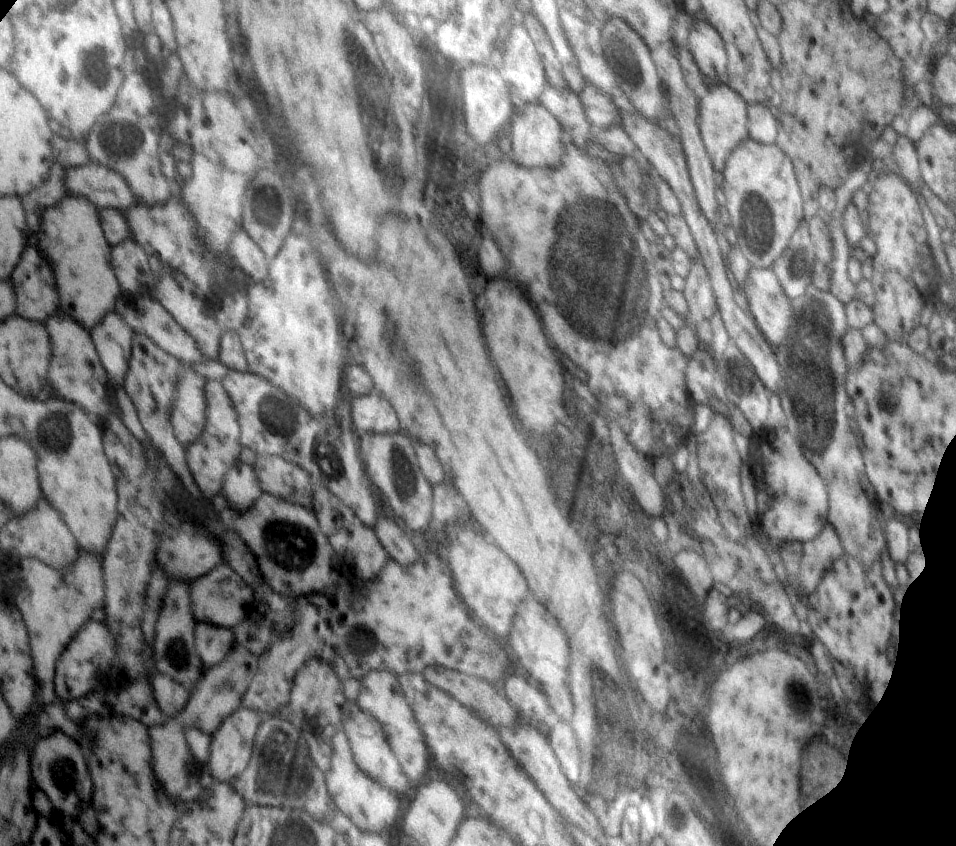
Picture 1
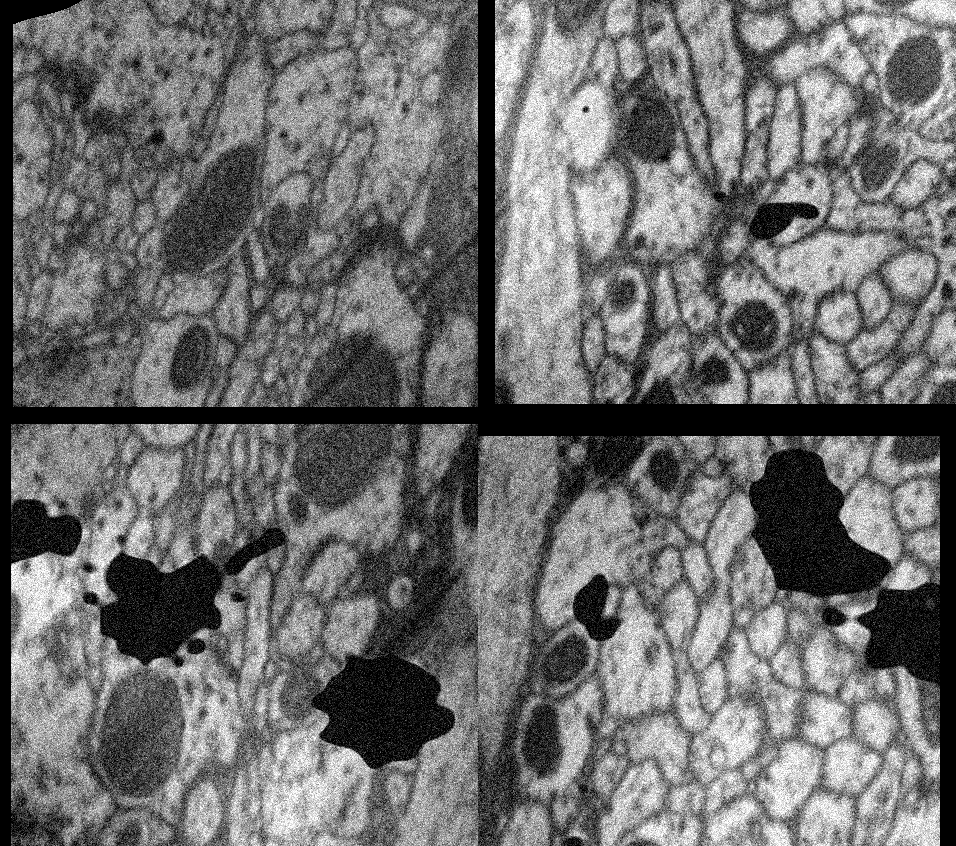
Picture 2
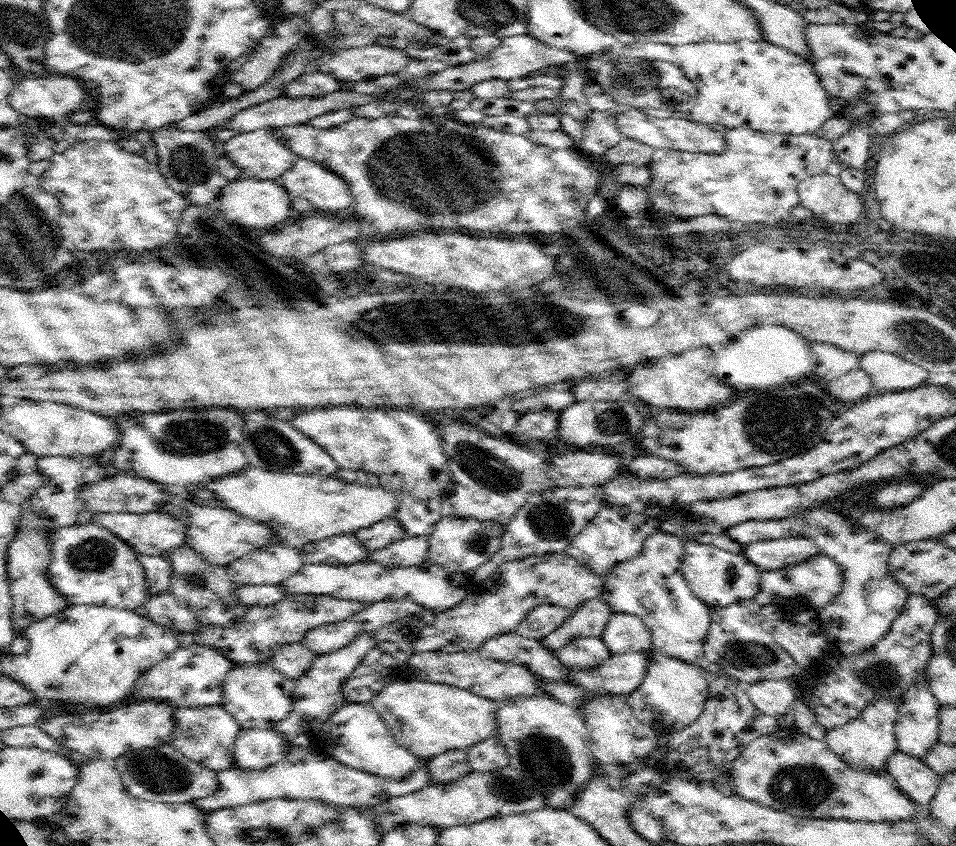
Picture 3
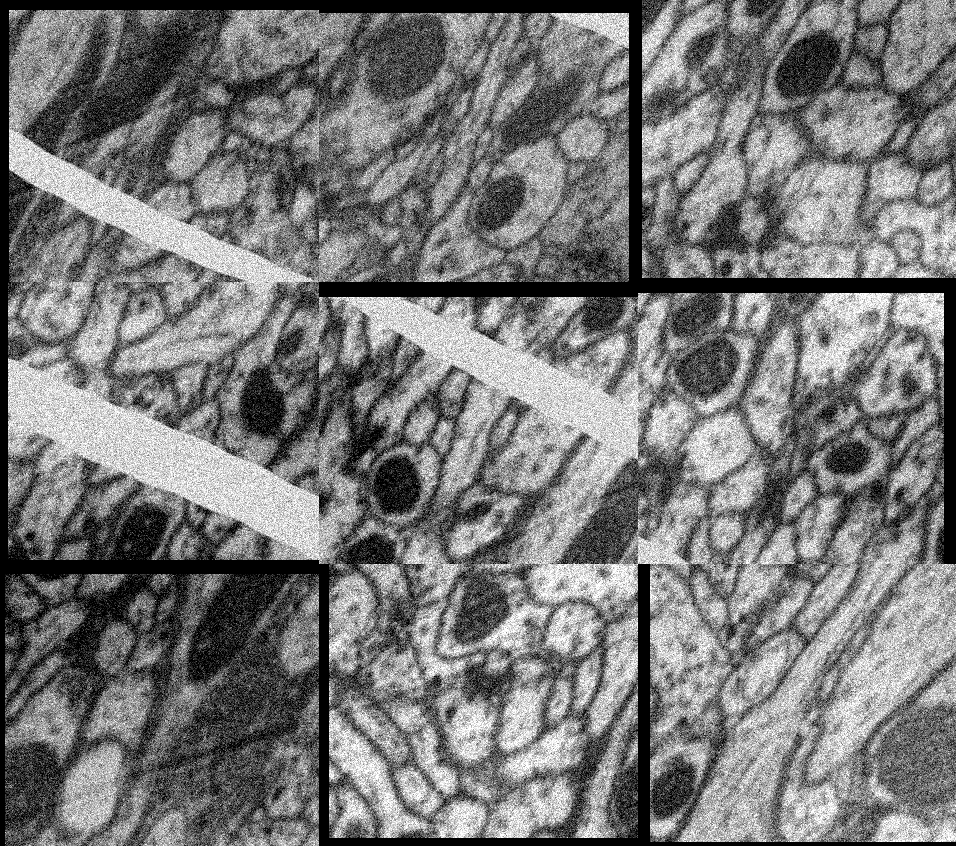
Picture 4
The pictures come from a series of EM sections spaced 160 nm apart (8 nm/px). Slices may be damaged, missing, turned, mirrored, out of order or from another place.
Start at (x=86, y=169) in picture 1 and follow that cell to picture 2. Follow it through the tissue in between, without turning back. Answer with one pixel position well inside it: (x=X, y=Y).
(x=657, y=736)

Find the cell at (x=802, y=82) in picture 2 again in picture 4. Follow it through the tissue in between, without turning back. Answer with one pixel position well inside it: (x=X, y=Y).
(x=526, y=688)

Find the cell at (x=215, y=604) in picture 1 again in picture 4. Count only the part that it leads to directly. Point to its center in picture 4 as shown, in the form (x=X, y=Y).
(x=880, y=262)

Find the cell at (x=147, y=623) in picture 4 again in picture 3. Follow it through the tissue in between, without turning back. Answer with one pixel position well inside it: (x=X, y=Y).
(x=537, y=425)

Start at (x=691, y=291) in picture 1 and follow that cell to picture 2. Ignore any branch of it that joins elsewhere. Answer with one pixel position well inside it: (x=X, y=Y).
(x=243, y=373)

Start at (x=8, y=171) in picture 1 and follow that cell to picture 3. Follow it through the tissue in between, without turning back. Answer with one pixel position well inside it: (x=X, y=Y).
(x=90, y=654)

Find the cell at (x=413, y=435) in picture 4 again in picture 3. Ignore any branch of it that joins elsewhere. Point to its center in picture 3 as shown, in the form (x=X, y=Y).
(x=409, y=550)

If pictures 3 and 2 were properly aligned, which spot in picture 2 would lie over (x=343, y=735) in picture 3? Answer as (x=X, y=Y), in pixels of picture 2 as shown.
(x=855, y=639)

